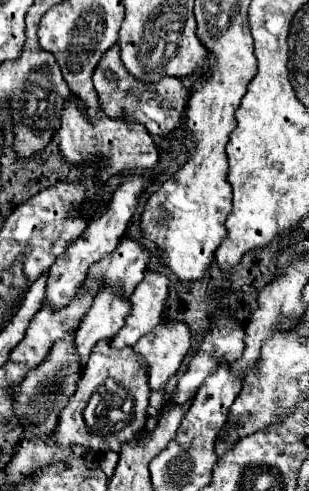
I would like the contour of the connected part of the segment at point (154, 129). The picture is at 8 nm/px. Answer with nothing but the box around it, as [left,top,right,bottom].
[92,46,188,138]

